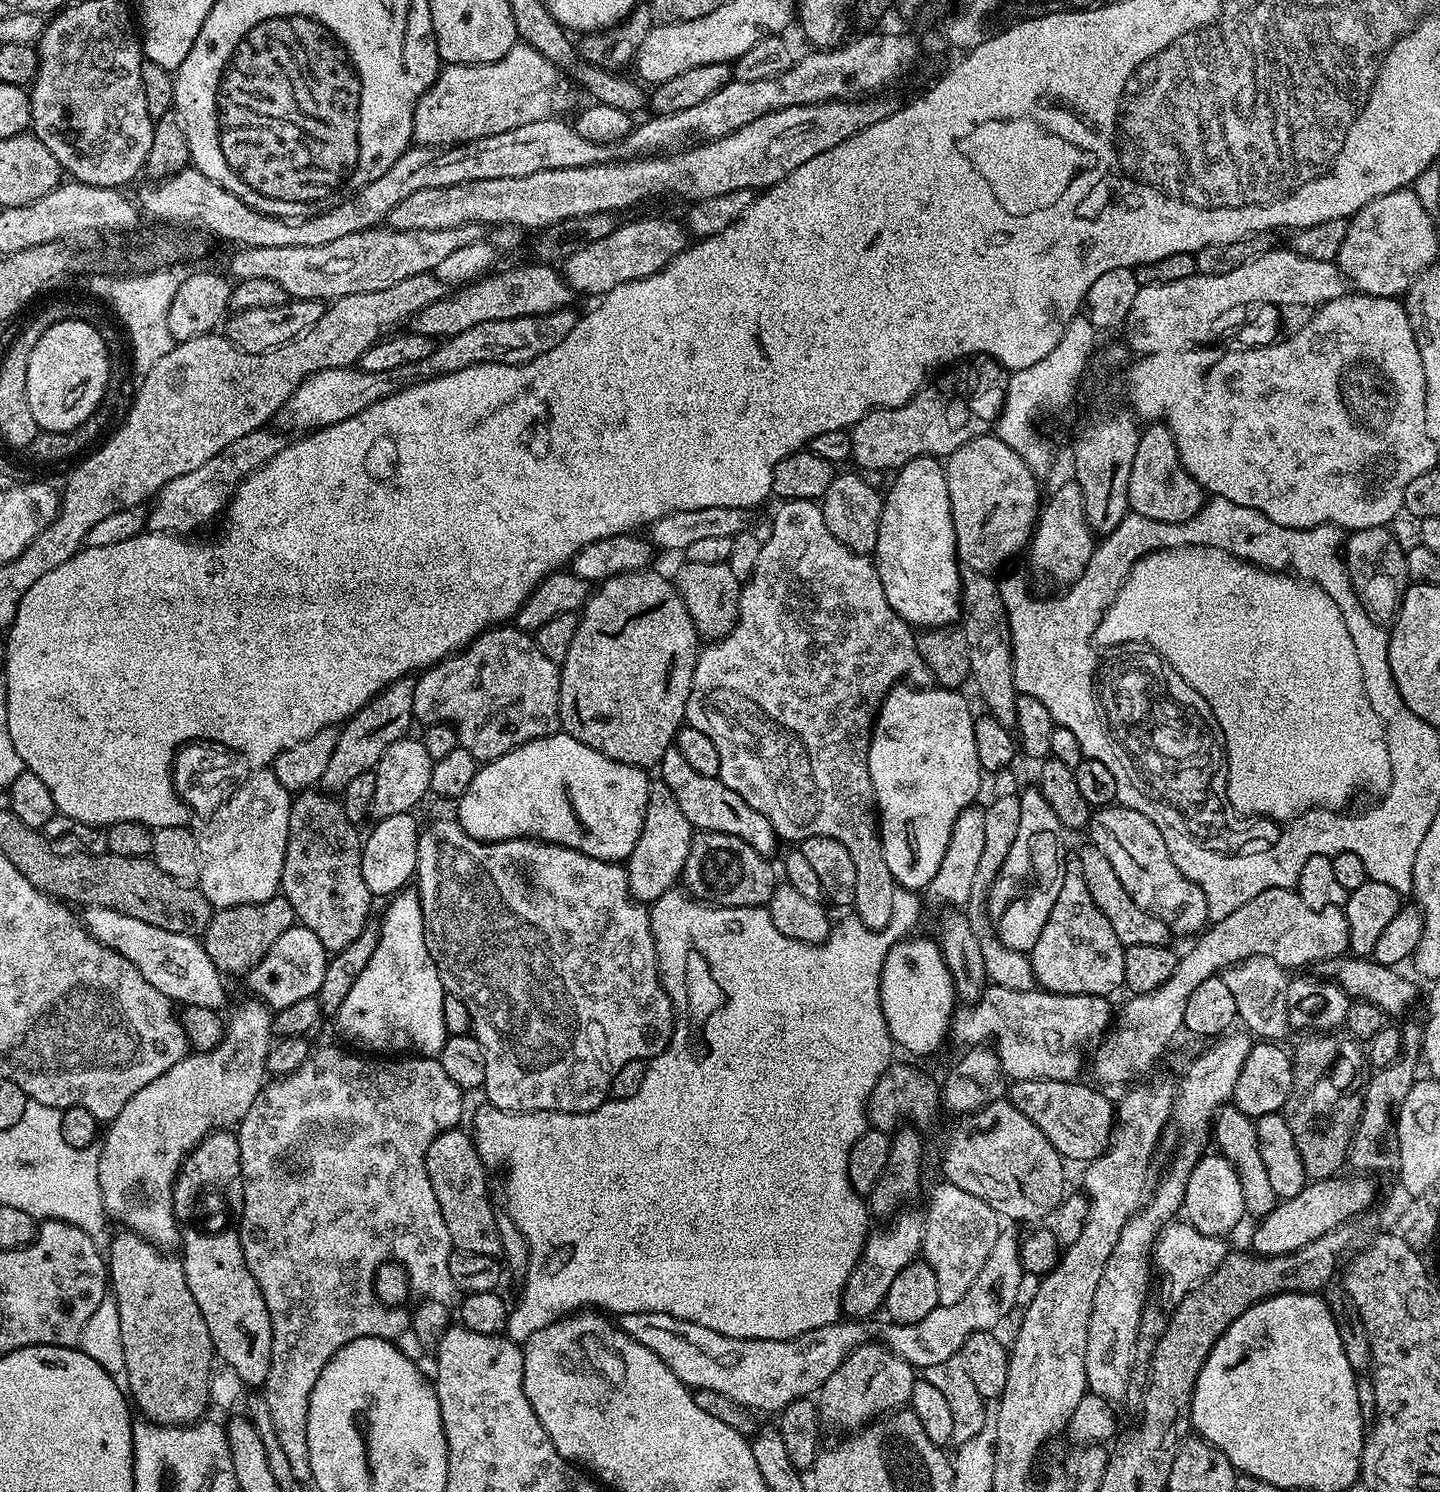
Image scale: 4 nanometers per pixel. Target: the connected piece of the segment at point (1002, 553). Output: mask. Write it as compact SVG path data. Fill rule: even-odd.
M995 434L979 436L954 450L952 455L947 457L946 471L957 557L965 568L996 574L1007 560L1014 559L1019 552L1021 555L1031 541L1042 507L1042 492L1040 496L1040 484L1036 481L1037 473Z

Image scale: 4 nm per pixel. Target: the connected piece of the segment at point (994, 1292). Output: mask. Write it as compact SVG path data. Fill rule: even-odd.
M1008 1230L1000 1231L998 1242L994 1242L994 1247L990 1250L990 1258L986 1258L986 1266L982 1266L978 1278L974 1278L974 1286L966 1290L966 1298L962 1298L962 1302L954 1302L954 1306L940 1306L930 1310L930 1314L926 1314L922 1322L913 1324L884 1322L879 1328L876 1324L870 1324L872 1322L844 1318L834 1324L818 1326L818 1330L810 1330L806 1334L795 1336L792 1340L743 1340L723 1336L706 1326L698 1326L698 1322L674 1318L669 1312L626 1312L619 1317L618 1323L622 1331L630 1334L630 1338L642 1342L646 1350L654 1350L654 1354L658 1354L658 1358L662 1358L662 1362L666 1362L666 1366L674 1370L674 1374L688 1389L718 1390L718 1394L726 1394L726 1398L738 1402L743 1408L755 1410L757 1413L776 1414L790 1402L819 1393L826 1378L830 1378L830 1374L834 1374L834 1370L842 1366L845 1358L854 1350L863 1348L873 1338L883 1347L898 1354L898 1358L902 1358L913 1368L923 1370L937 1365L938 1362L945 1362L951 1356L959 1356L960 1347L964 1345L966 1338L970 1338L970 1334L999 1329L999 1324L1011 1314L1012 1307L1020 1296L1020 1287L1023 1286L1024 1280L1026 1281L1024 1267L1020 1264L1021 1243L1019 1235L1016 1237Z

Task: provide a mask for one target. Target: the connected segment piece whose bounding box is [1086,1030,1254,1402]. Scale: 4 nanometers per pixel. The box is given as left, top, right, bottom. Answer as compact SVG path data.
M1229 1031L1209 1043L1212 1045L1201 1056L1194 1057L1192 1065L1185 1070L1175 1091L1170 1119L1174 1126L1176 1123L1184 1139L1180 1144L1180 1157L1161 1180L1159 1177L1148 1203L1126 1222L1118 1238L1118 1246L1114 1246L1114 1254L1110 1254L1106 1270L1102 1270L1098 1290L1094 1292L1094 1306L1086 1338L1086 1378L1088 1391L1105 1396L1109 1402L1123 1401L1128 1395L1130 1370L1136 1357L1138 1326L1142 1310L1150 1300L1148 1279L1154 1276L1152 1250L1156 1246L1156 1237L1161 1228L1181 1211L1188 1176L1202 1155L1200 1147L1207 1140L1209 1143L1216 1113L1231 1101L1234 1086L1242 1074L1242 1066L1252 1050L1253 1037L1247 1031L1236 1031Z

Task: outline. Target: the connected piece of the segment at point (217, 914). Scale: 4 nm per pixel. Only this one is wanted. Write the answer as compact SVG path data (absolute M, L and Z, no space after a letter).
M277 894L266 902L215 909L202 934L202 943L206 954L210 954L210 962L214 962L221 974L243 977L251 968L258 966L262 958L266 958L266 950L270 950L270 946L278 942L278 937L286 934L286 930L296 923L290 902L283 894Z

